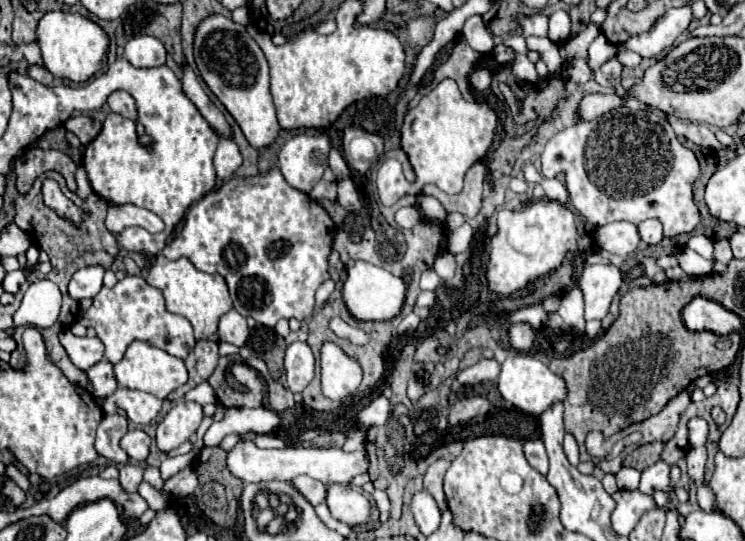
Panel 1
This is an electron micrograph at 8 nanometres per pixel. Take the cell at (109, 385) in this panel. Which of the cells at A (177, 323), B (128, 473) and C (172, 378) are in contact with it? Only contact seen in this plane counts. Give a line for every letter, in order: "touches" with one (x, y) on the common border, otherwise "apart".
A: touches (108, 360)
B: apart
C: touches (115, 376)

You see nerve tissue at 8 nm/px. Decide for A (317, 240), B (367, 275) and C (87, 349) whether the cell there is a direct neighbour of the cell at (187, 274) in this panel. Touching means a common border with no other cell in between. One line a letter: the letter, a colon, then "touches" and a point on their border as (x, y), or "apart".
A: touches (196, 266)
B: apart
C: apart

